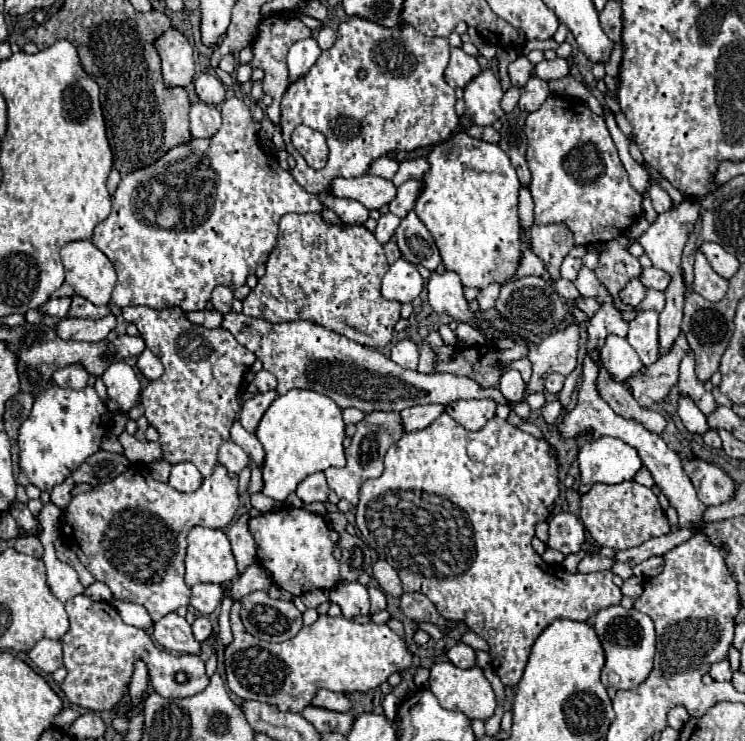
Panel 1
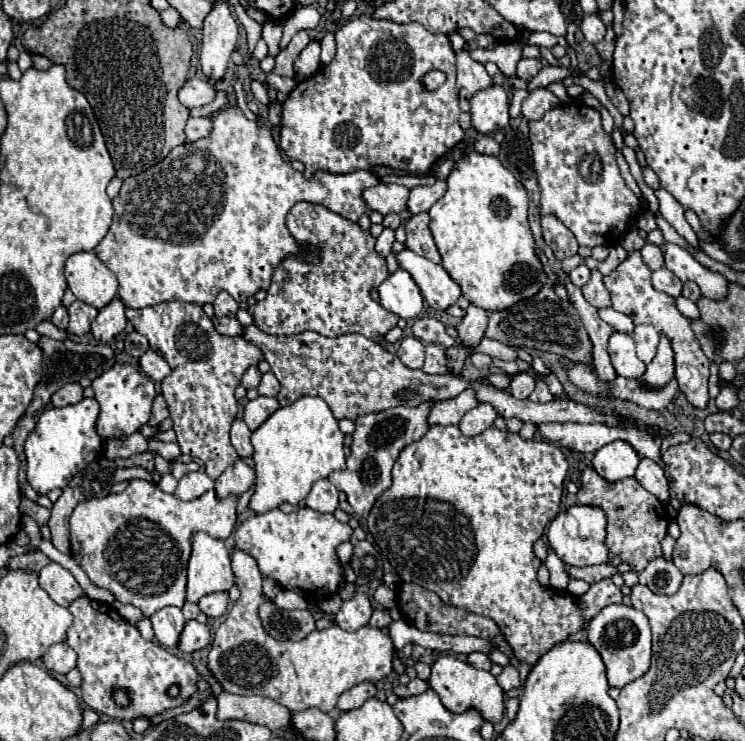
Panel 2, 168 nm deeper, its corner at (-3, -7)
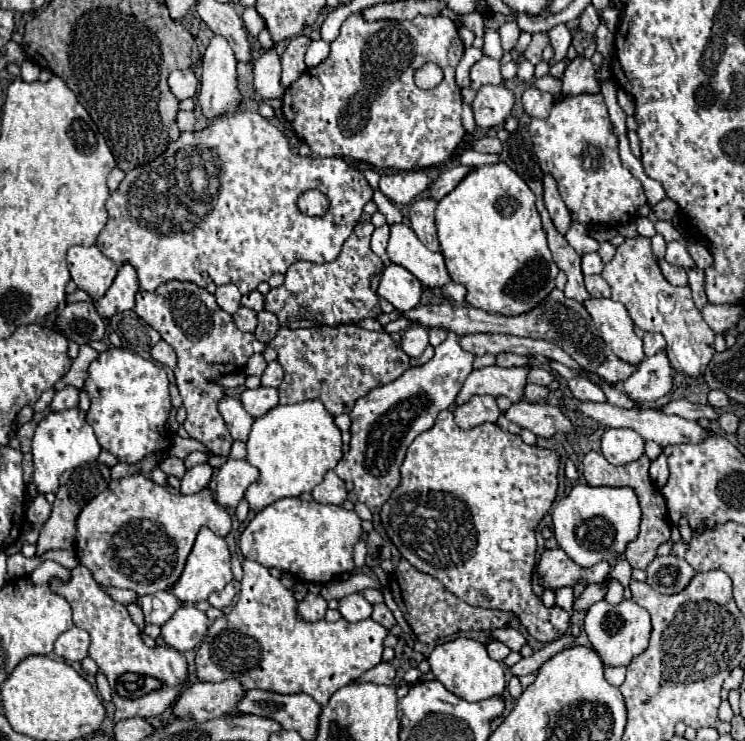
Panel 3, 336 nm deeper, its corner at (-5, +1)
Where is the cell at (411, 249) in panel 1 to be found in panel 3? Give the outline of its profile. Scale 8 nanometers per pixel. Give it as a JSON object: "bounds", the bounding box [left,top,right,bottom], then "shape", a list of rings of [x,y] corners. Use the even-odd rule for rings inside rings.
{"bounds":[409,198,439,252],"shape":[[[419,198],[413,202],[409,210],[409,220],[411,228],[417,234],[417,238],[433,252],[439,252],[439,240],[437,240],[437,230],[435,230],[435,208],[437,202],[431,198]]]}

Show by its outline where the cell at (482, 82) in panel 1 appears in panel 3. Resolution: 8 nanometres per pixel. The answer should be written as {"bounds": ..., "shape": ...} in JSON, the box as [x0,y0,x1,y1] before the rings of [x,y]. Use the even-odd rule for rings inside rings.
{"bounds":[471,84,515,128],"shape":[[[503,84],[497,86],[483,86],[477,90],[477,96],[471,104],[473,114],[475,114],[475,122],[479,128],[493,128],[493,126],[501,126],[505,122],[505,118],[511,114],[515,96],[509,88],[505,88]]]}

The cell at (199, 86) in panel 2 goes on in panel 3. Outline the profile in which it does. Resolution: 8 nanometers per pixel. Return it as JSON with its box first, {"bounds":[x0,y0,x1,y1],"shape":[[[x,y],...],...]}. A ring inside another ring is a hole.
{"bounds":[169,70,199,100],"shape":[[[175,70],[169,76],[169,88],[177,96],[177,100],[193,98],[197,92],[197,86],[199,86],[199,80],[193,74],[193,70]]]}

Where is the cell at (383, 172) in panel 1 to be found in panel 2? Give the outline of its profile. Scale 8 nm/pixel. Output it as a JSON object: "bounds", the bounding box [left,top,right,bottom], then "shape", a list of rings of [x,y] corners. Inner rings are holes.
{"bounds":[93,106,377,308],"shape":[[[231,106],[231,108],[225,108],[221,110],[215,118],[213,118],[213,130],[207,138],[201,138],[197,142],[185,142],[177,148],[173,148],[169,152],[169,156],[165,160],[161,160],[159,164],[147,168],[145,172],[137,174],[137,176],[131,176],[123,182],[123,188],[121,192],[117,194],[117,198],[113,200],[113,224],[107,232],[107,236],[97,244],[97,248],[93,250],[97,254],[97,258],[117,276],[119,280],[119,296],[121,300],[125,302],[125,306],[129,308],[145,308],[145,306],[155,306],[155,304],[161,304],[161,302],[169,302],[169,300],[181,300],[181,302],[193,302],[193,304],[207,304],[207,302],[213,302],[215,296],[225,290],[229,292],[237,302],[245,302],[249,296],[255,296],[259,290],[267,290],[269,284],[271,284],[271,276],[275,272],[275,268],[287,258],[287,256],[301,256],[303,254],[303,260],[305,262],[311,262],[311,264],[319,264],[319,248],[311,248],[311,246],[301,246],[293,236],[291,232],[287,230],[285,226],[285,216],[287,212],[291,210],[293,202],[301,202],[301,200],[309,200],[309,202],[319,202],[319,204],[325,204],[329,210],[337,212],[337,214],[343,214],[343,218],[351,220],[351,222],[357,222],[369,208],[363,200],[363,190],[377,184],[377,176],[371,174],[371,172],[365,172],[365,170],[357,170],[357,172],[347,172],[347,174],[331,174],[331,172],[325,172],[325,170],[317,170],[313,174],[313,178],[305,178],[301,172],[293,170],[289,162],[285,162],[281,158],[281,150],[277,148],[271,132],[267,126],[261,126],[259,122],[253,122],[253,120],[247,120],[243,116],[243,112],[237,108],[237,106]]]}

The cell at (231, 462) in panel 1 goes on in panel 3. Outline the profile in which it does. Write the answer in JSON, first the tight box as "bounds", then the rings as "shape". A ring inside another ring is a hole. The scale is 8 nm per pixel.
{"bounds":[215,458,259,510],"shape":[[[229,458],[217,472],[215,478],[215,494],[217,502],[227,508],[235,510],[237,502],[243,498],[245,490],[257,480],[259,472],[247,460],[233,460]]]}

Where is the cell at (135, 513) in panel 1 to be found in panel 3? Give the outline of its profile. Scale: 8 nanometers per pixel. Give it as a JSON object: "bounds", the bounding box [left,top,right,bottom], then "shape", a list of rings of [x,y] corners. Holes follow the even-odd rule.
{"bounds":[75,474,231,598],"shape":[[[135,474],[129,478],[113,480],[101,494],[97,494],[79,512],[75,554],[79,562],[85,568],[89,568],[89,572],[99,584],[129,588],[137,592],[137,596],[141,598],[147,594],[155,594],[159,590],[171,590],[175,586],[201,526],[211,528],[217,536],[227,536],[231,530],[231,516],[221,504],[217,504],[211,488],[205,488],[191,496],[173,494],[173,492],[167,492],[163,486],[155,484],[145,474]]]}

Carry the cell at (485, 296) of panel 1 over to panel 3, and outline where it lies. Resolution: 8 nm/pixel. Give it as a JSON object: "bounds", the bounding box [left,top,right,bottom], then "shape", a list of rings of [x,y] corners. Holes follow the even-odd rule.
{"bounds":[333,332,475,514],"shape":[[[449,332],[447,340],[435,348],[435,358],[423,366],[409,368],[391,384],[373,388],[367,396],[355,402],[349,414],[351,448],[343,454],[333,472],[341,480],[351,480],[359,502],[367,504],[367,508],[375,514],[381,510],[381,504],[389,498],[391,490],[399,484],[399,466],[409,444],[435,424],[441,410],[453,406],[457,392],[473,370],[475,356],[471,356],[471,352],[463,352],[463,348],[459,348],[459,340],[461,336]]]}

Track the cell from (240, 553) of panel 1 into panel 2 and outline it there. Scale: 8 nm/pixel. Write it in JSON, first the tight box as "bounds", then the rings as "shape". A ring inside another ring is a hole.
{"bounds":[207,548,393,714],"shape":[[[235,548],[231,566],[241,596],[229,610],[227,620],[217,628],[207,656],[207,668],[225,692],[269,696],[291,712],[315,706],[329,714],[343,692],[365,680],[379,682],[393,670],[393,642],[385,632],[371,626],[347,632],[331,624],[327,630],[315,630],[299,642],[271,638],[259,620],[259,606],[269,598],[263,594],[263,576],[257,562]]]}

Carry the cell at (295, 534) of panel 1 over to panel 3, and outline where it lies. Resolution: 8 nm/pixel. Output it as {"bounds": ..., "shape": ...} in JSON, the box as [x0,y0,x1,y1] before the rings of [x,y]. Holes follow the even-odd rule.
{"bounds":[239,498,361,584],"shape":[[[281,498],[263,508],[245,526],[239,538],[239,548],[245,558],[277,568],[297,580],[309,584],[327,584],[343,572],[353,570],[353,544],[361,538],[361,518],[341,506],[303,502],[299,498]]]}

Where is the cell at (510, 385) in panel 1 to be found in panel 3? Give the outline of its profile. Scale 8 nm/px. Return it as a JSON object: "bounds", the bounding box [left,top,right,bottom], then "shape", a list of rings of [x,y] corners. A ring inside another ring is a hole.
{"bounds":[527,368,557,390],"shape":[[[533,368],[533,370],[531,370],[531,376],[527,376],[527,382],[529,382],[529,384],[541,384],[541,386],[547,386],[547,388],[551,388],[551,390],[557,388],[555,378],[553,378],[545,368]]]}

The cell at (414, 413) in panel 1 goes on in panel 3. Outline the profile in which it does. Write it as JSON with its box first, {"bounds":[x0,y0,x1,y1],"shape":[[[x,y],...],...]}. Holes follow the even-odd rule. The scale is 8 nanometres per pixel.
{"bounds":[455,366,529,406],"shape":[[[487,366],[481,370],[473,370],[465,380],[459,396],[455,398],[455,406],[467,404],[477,394],[489,396],[507,396],[511,402],[519,402],[525,378],[529,368],[501,368],[501,366]]]}

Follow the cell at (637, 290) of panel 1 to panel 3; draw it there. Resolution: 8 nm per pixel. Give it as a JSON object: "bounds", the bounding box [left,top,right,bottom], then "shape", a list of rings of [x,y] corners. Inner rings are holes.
{"bounds":[603,238,715,378],"shape":[[[625,238],[613,260],[605,264],[603,278],[611,286],[611,300],[621,302],[641,330],[657,330],[665,336],[669,362],[677,372],[691,378],[697,378],[705,372],[715,354],[715,334],[701,318],[699,308],[693,304],[689,286],[673,286],[663,278],[657,266],[657,258],[651,252],[649,238]]]}

